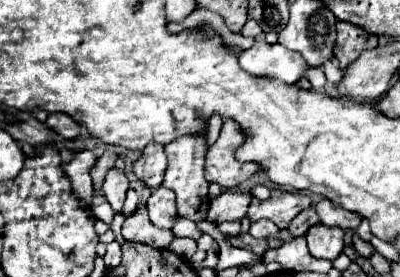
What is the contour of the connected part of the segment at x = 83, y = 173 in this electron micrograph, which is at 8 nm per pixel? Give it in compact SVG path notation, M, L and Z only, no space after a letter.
M80 151L74 155L74 159L70 163L62 165L64 173L70 177L76 197L86 205L90 205L90 201L92 201L92 179L90 179L92 165L94 165L92 151Z

